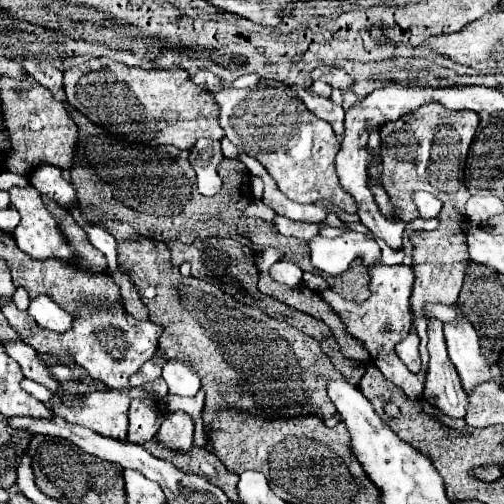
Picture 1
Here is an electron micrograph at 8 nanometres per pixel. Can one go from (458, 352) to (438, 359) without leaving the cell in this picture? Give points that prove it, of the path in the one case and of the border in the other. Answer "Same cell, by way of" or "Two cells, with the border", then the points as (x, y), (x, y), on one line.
Two cells, with the border (444, 324), (444, 336), (449, 359), (461, 378), (465, 393), (469, 396)

